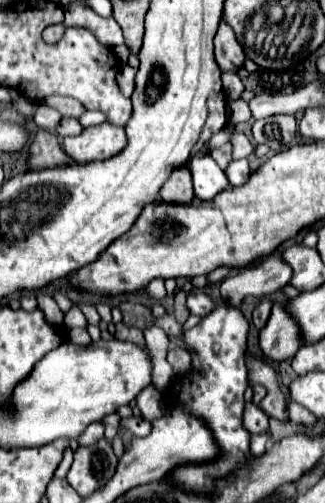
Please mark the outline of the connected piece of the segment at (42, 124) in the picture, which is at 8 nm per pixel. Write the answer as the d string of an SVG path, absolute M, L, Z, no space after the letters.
M40 105L38 111L36 111L36 115L34 115L34 123L40 129L46 129L46 131L54 131L56 125L60 123L60 119L62 119L62 115L56 109L48 107L48 105Z

